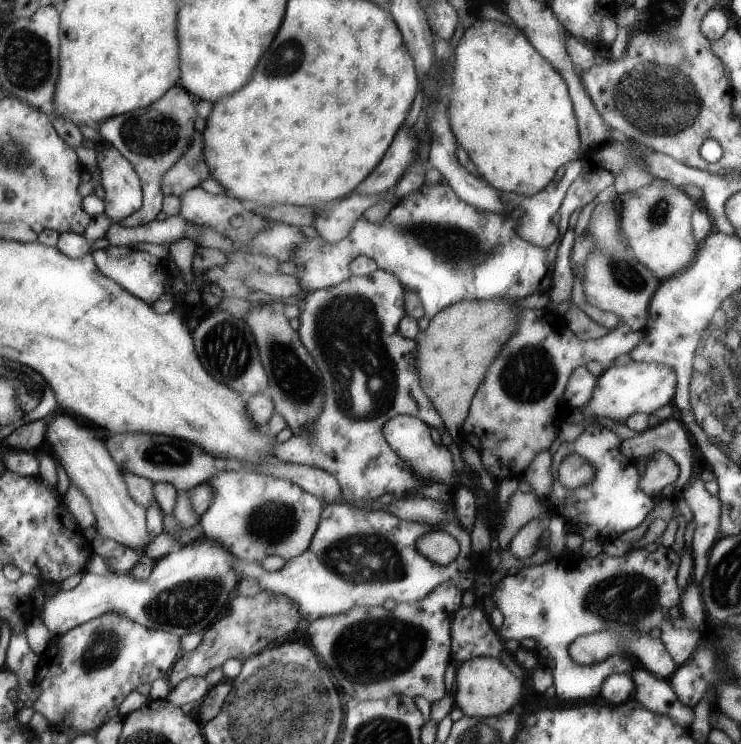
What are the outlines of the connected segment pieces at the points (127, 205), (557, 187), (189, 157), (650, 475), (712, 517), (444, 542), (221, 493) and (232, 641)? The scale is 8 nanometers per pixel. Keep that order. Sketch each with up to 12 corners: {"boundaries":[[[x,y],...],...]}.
{"boundaries":[[[97,148],[105,214],[119,223],[142,203],[141,180],[116,148]],[[572,160],[560,180],[538,196],[501,194],[508,210],[518,208],[519,235],[547,247],[559,235],[554,215],[583,171]],[[204,137],[165,172],[166,195],[180,196],[211,176]],[[664,452],[646,460],[639,490],[653,499],[679,483],[680,466]],[[702,478],[679,489],[696,528],[693,574],[702,578],[721,536],[721,500]],[[432,529],[416,540],[430,562],[446,566],[460,546],[447,532]],[[214,475],[198,527],[260,564],[308,550],[324,502],[289,480]],[[238,594],[166,677],[206,676],[243,663],[296,630],[289,596]]]}

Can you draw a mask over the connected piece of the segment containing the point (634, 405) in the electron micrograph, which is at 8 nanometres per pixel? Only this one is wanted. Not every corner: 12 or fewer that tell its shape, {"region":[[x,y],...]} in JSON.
{"region":[[668,364],[611,365],[580,408],[616,422],[677,394]]}

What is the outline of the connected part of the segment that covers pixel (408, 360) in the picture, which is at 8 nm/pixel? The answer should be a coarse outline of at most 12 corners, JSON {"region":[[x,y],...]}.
{"region":[[377,268],[296,303],[325,407],[268,460],[313,466],[353,504],[430,482],[385,439],[445,424]]}

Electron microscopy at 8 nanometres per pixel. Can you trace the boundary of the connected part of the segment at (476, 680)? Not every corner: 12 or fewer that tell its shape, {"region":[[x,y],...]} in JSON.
{"region":[[500,659],[456,666],[454,707],[483,719],[522,706],[522,680]]}

